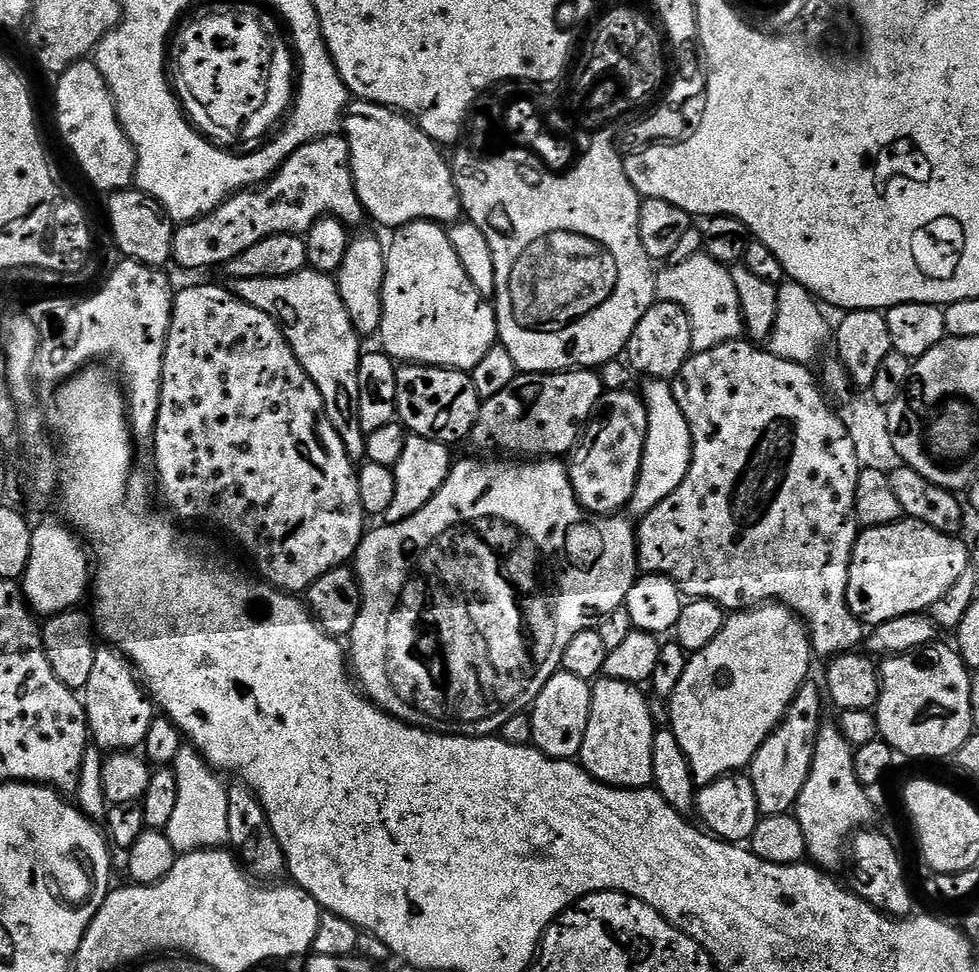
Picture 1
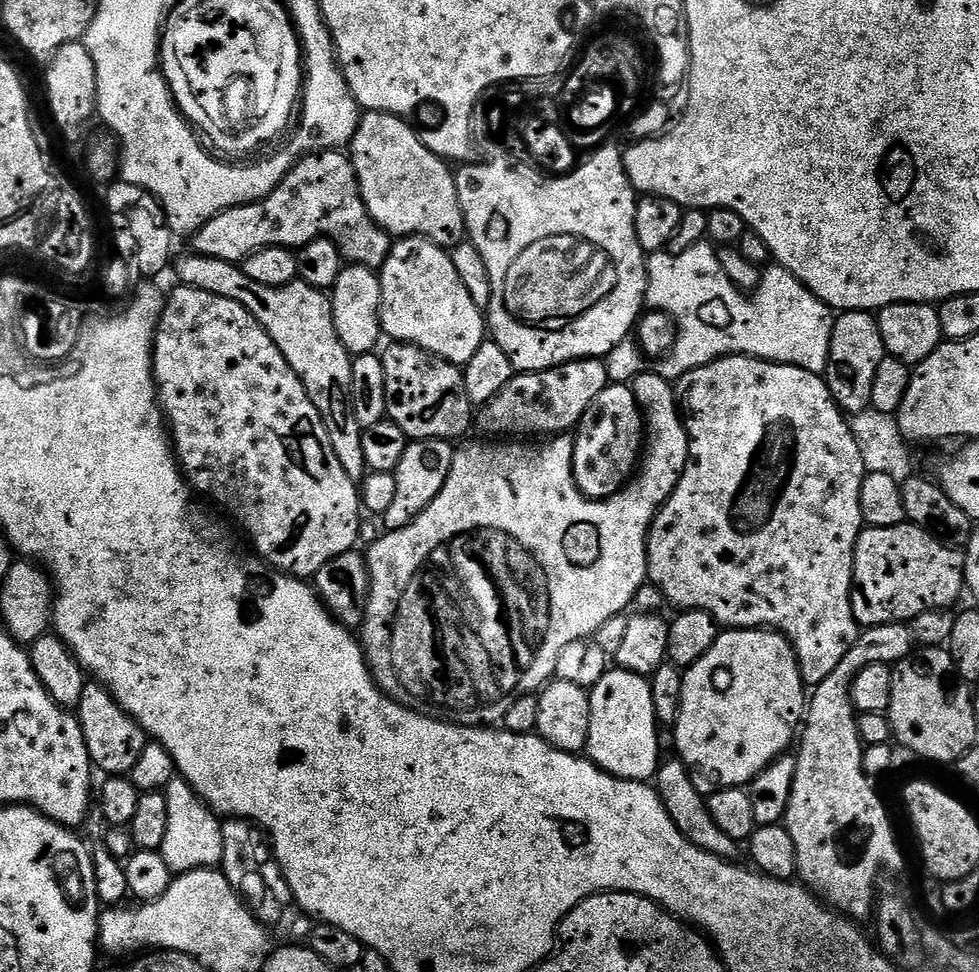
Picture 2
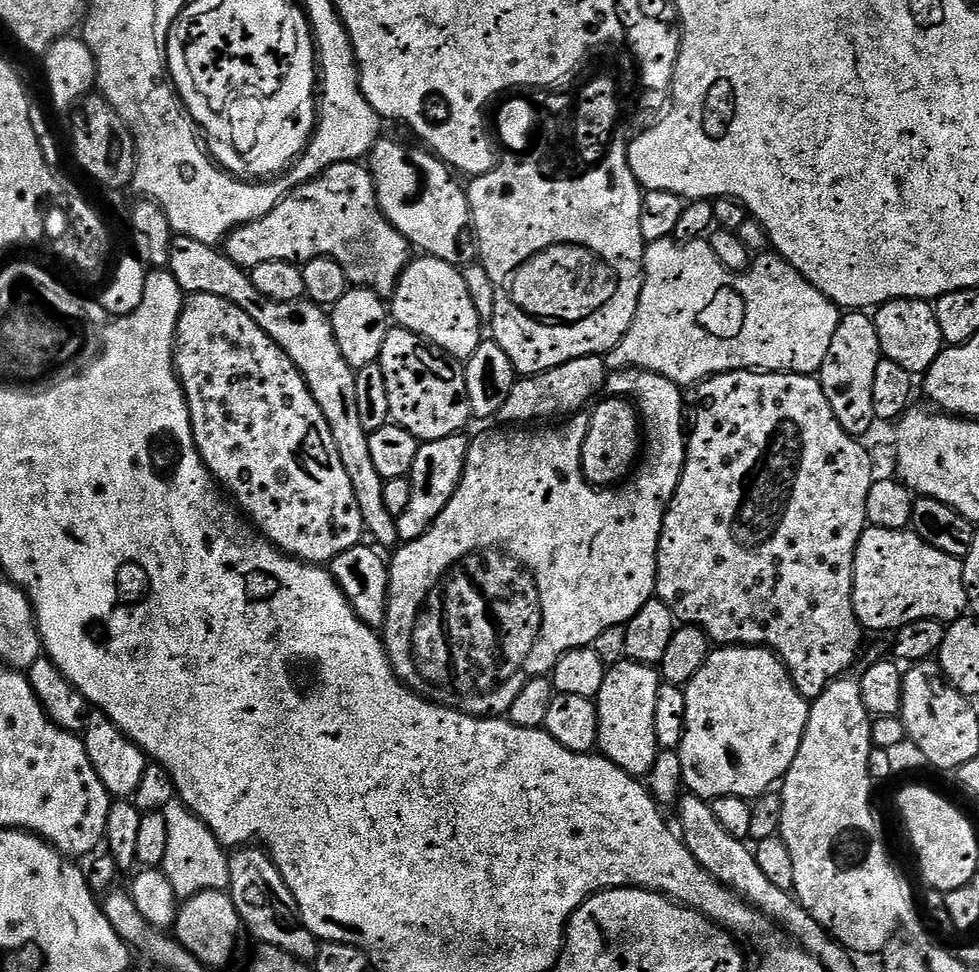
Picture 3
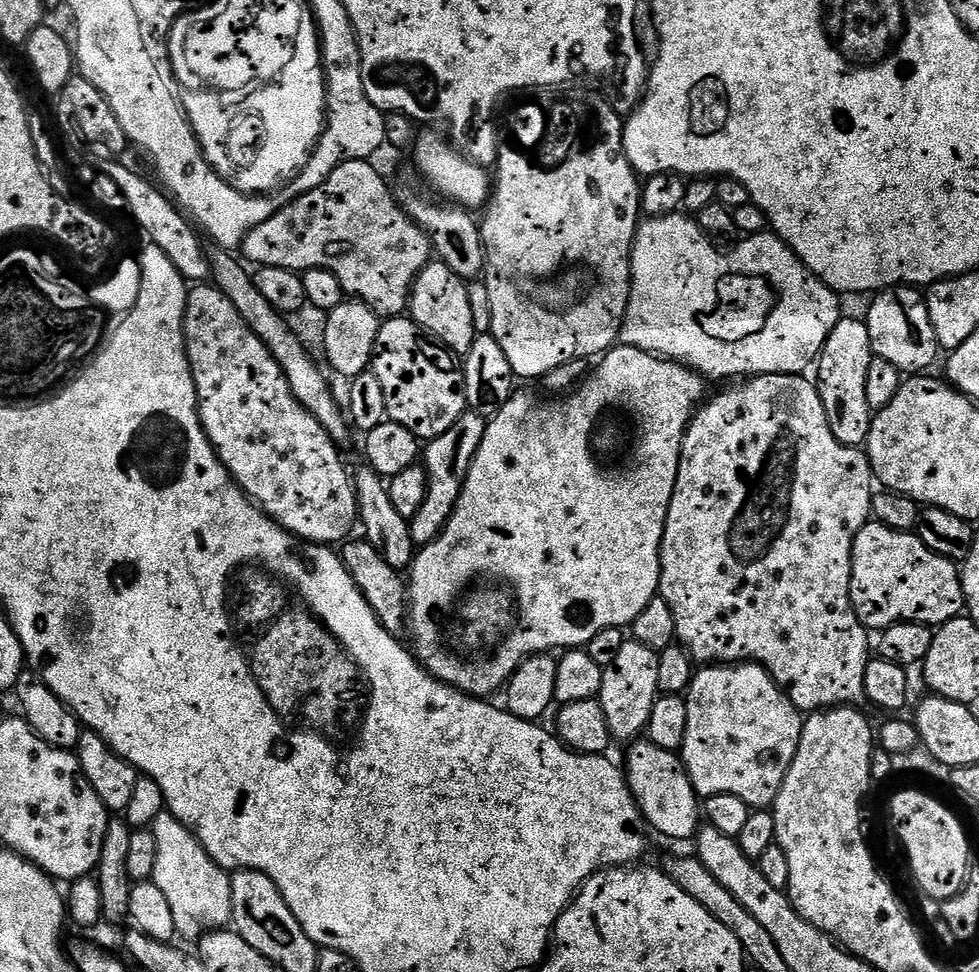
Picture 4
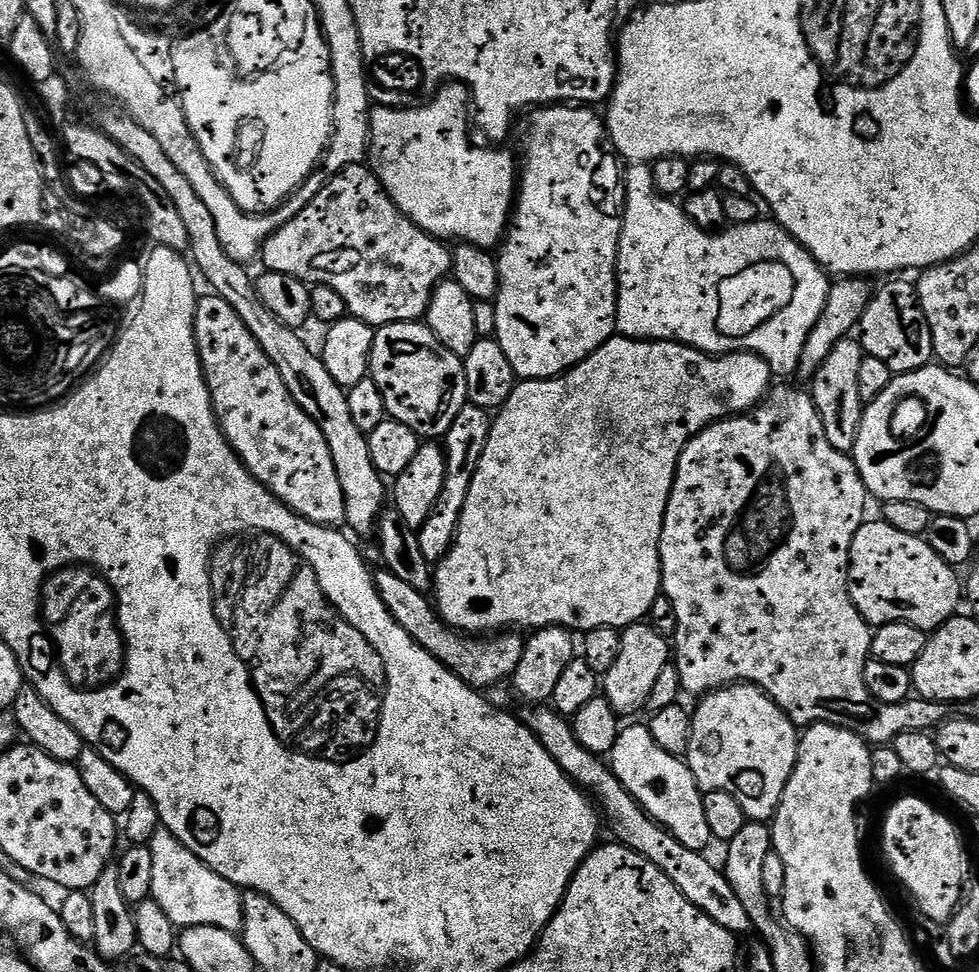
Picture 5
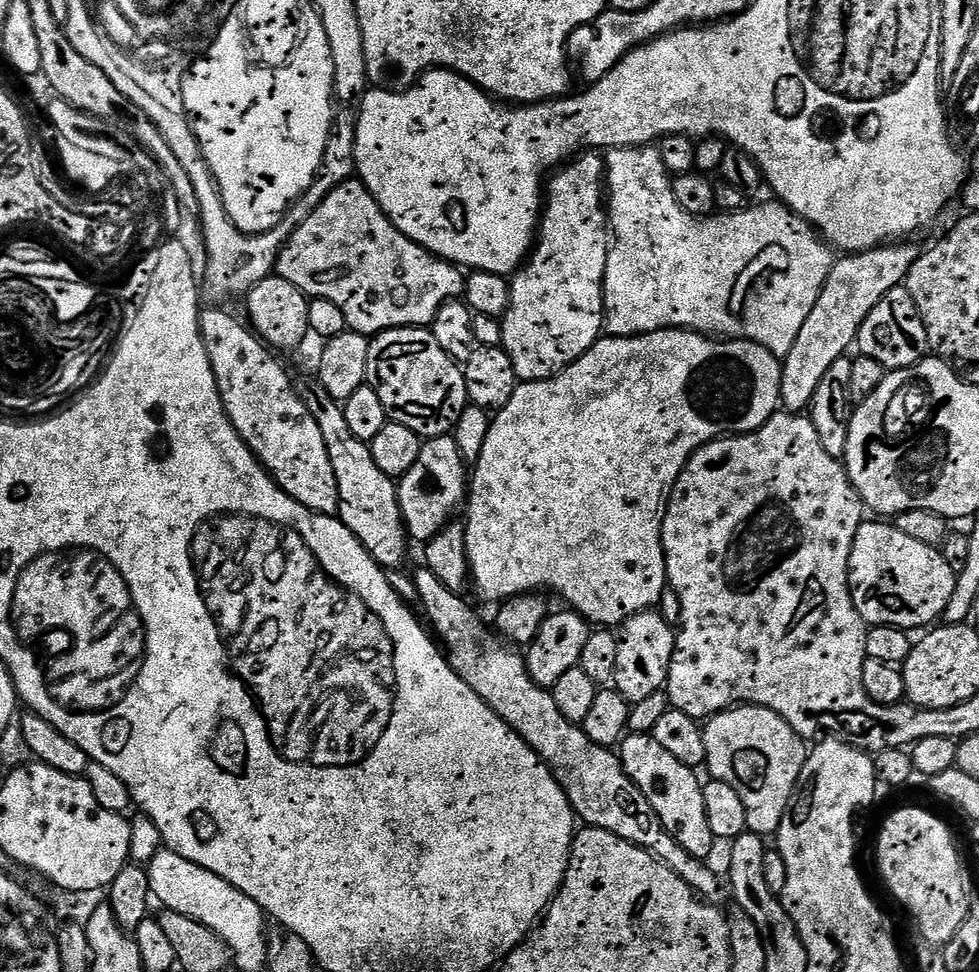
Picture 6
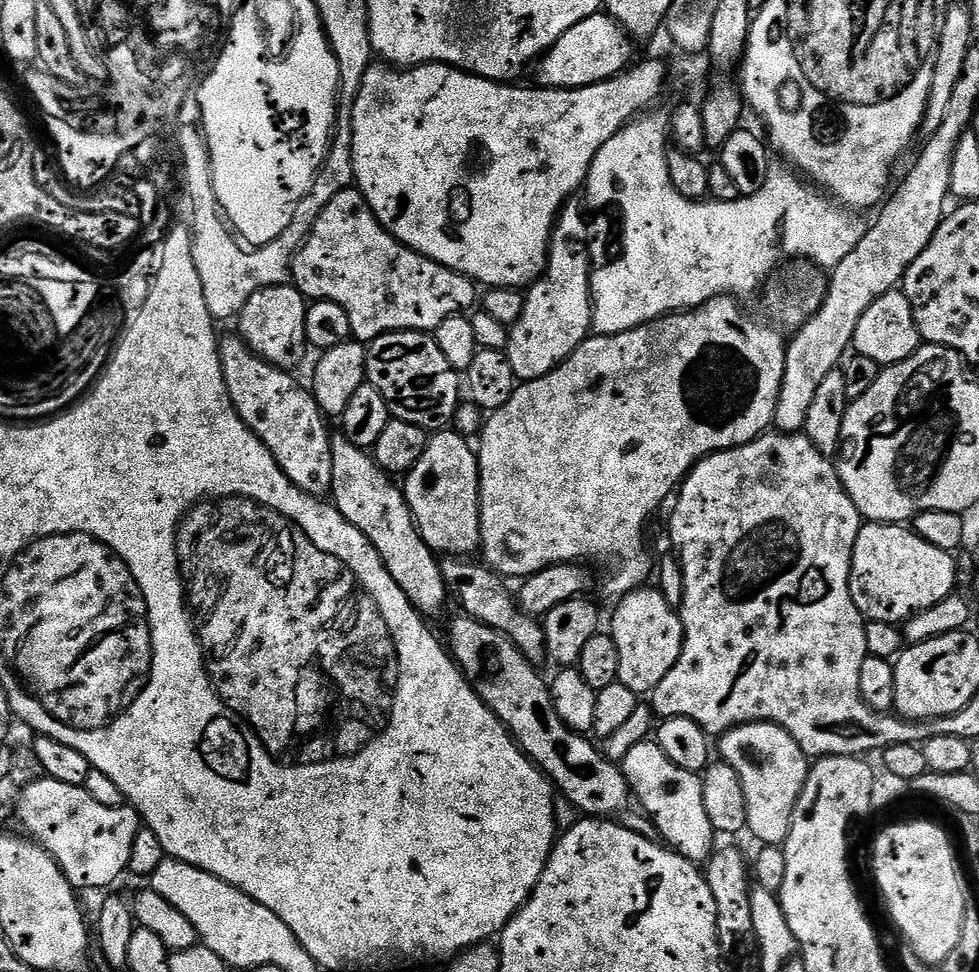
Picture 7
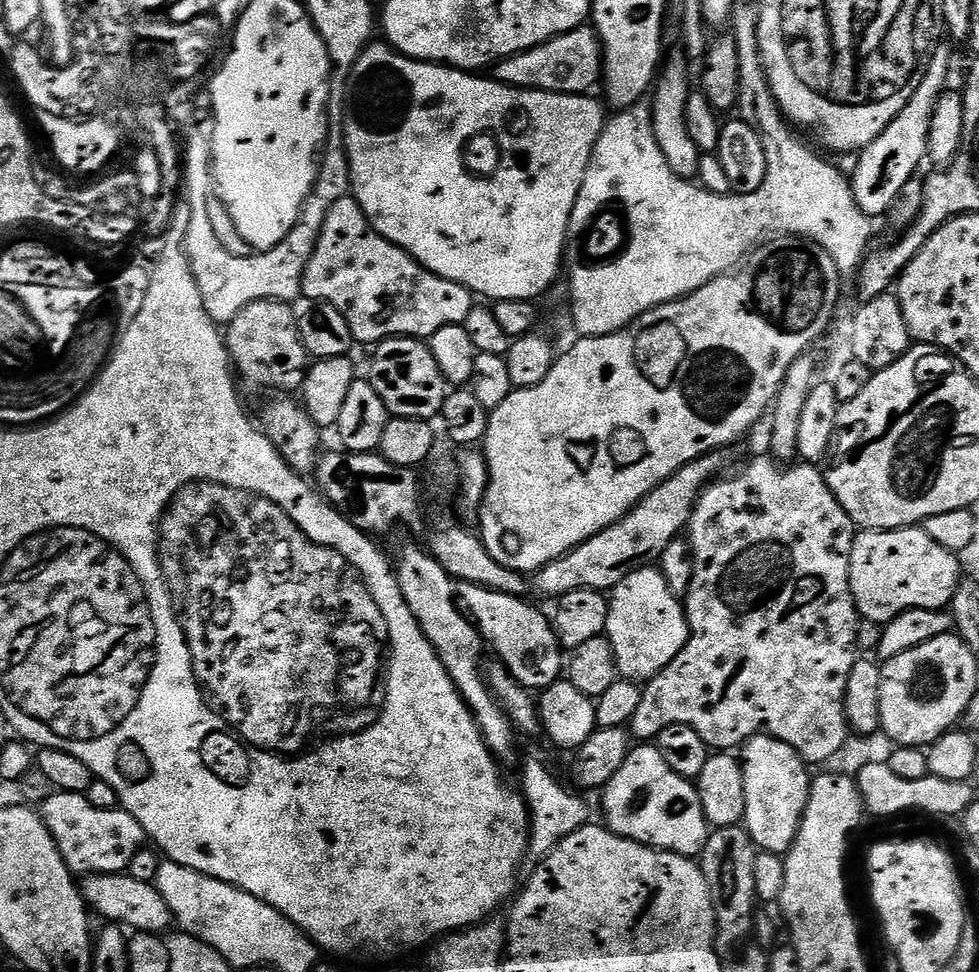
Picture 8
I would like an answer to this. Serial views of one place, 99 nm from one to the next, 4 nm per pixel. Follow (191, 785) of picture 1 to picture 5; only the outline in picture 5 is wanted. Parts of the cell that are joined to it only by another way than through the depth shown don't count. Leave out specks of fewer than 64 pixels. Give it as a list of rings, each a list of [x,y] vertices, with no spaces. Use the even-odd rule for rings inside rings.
[[[161,826],[150,842],[154,854],[154,886],[151,899],[166,910],[166,918],[177,930],[194,926],[218,926],[227,932],[239,933],[244,927],[244,902],[241,889],[222,878],[202,858],[198,858],[170,830]]]

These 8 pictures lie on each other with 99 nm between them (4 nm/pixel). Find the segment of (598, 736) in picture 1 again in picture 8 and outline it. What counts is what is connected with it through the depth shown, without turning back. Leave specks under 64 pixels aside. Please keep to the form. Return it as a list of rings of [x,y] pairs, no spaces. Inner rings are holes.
[[[659,567],[635,568],[611,589],[606,635],[614,646],[617,673],[625,680],[653,680],[666,666],[670,666],[670,662],[674,662],[690,635],[688,617],[681,597],[672,593]]]

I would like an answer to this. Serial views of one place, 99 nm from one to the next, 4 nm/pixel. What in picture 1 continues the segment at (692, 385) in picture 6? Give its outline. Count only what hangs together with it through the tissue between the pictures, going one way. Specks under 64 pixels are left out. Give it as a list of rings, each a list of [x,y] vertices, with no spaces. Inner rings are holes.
[[[648,378],[643,381],[644,392],[642,399],[646,406],[646,442],[644,443],[644,457],[640,463],[640,473],[636,489],[632,495],[630,512],[636,518],[643,518],[647,512],[654,510],[658,502],[670,498],[678,486],[686,478],[692,461],[692,435],[690,426],[678,410],[678,402],[672,393],[672,385],[664,378]],[[536,458],[531,462],[520,462],[524,464],[507,464],[504,460],[460,460],[453,463],[448,472],[448,477],[444,485],[410,518],[406,518],[397,524],[384,524],[373,530],[365,531],[363,540],[360,541],[358,550],[354,557],[354,571],[358,582],[360,583],[360,613],[354,622],[354,630],[350,637],[352,643],[352,652],[350,648],[350,672],[354,677],[355,683],[362,689],[363,695],[367,696],[376,707],[381,708],[383,712],[389,712],[391,716],[397,716],[399,720],[406,721],[407,724],[413,724],[415,728],[427,728],[438,732],[446,732],[454,736],[490,736],[499,733],[500,728],[510,718],[521,715],[525,710],[531,709],[532,703],[538,698],[542,686],[550,682],[550,678],[555,672],[561,671],[560,663],[562,654],[566,646],[570,646],[570,638],[582,630],[596,628],[604,617],[608,616],[614,610],[624,607],[624,599],[630,592],[630,588],[638,577],[638,561],[636,558],[636,528],[634,524],[624,517],[624,514],[609,514],[598,516],[591,512],[584,511],[580,507],[580,501],[576,498],[576,491],[572,488],[572,483],[568,477],[567,467],[556,458]]]

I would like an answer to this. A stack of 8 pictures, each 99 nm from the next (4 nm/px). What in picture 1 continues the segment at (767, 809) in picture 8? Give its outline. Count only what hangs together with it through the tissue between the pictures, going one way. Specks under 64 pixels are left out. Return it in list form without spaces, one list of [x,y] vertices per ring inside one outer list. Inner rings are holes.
[[[779,602],[731,613],[725,619],[722,634],[718,634],[718,638],[714,638],[706,650],[691,653],[686,674],[682,674],[678,690],[674,690],[670,697],[670,729],[676,735],[697,785],[703,786],[720,776],[747,769],[762,742],[766,742],[766,738],[770,738],[770,734],[779,726],[798,690],[809,679],[812,660],[812,641],[808,639],[804,621],[791,608]]]

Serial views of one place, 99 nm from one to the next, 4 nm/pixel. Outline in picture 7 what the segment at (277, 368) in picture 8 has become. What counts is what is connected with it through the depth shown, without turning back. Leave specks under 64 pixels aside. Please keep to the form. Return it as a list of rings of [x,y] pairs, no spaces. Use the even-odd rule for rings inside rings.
[[[291,283],[259,288],[246,302],[241,310],[238,323],[239,335],[243,336],[248,345],[274,366],[285,370],[296,370],[304,360],[304,355],[310,352],[306,338],[306,314],[308,304],[305,296]]]

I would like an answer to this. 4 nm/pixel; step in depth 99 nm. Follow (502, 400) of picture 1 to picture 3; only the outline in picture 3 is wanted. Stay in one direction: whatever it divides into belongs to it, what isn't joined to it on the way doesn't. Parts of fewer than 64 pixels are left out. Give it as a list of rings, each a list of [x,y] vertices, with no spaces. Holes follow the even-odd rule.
[[[603,355],[574,358],[570,362],[562,362],[562,366],[554,366],[545,372],[533,376],[520,376],[514,390],[510,390],[506,402],[500,408],[499,419],[508,426],[528,426],[533,422],[567,418],[585,406],[591,405],[601,395],[599,392],[602,392],[605,384],[606,360]]]

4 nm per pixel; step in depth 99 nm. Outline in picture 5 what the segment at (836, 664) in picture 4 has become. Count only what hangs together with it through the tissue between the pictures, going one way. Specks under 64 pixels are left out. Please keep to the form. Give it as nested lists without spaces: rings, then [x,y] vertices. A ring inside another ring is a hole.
[[[773,387],[768,395],[764,397],[762,406],[757,406],[751,412],[742,416],[731,416],[728,420],[720,420],[717,424],[711,424],[709,428],[703,428],[690,443],[682,450],[680,461],[678,462],[678,470],[676,471],[676,481],[672,487],[670,494],[670,502],[666,506],[666,518],[664,519],[664,529],[662,530],[662,538],[660,539],[660,575],[662,577],[662,594],[666,598],[670,598],[670,602],[674,606],[674,618],[676,619],[676,634],[674,637],[674,663],[678,670],[678,678],[680,679],[680,687],[685,693],[688,692],[695,698],[703,698],[709,692],[716,692],[719,688],[727,688],[729,684],[754,684],[767,694],[776,705],[790,717],[792,723],[797,726],[807,726],[809,724],[833,724],[834,726],[842,726],[846,730],[850,730],[854,734],[858,734],[864,740],[868,741],[872,746],[888,746],[892,741],[898,738],[898,734],[910,734],[911,732],[932,732],[940,727],[941,724],[953,719],[954,708],[950,704],[939,704],[937,700],[921,700],[919,698],[909,698],[903,704],[887,704],[886,702],[878,702],[878,698],[874,698],[874,694],[870,694],[870,690],[864,681],[864,664],[870,658],[872,651],[872,634],[873,629],[867,620],[862,618],[862,614],[854,606],[854,602],[848,593],[848,555],[852,549],[854,542],[854,534],[858,534],[858,530],[866,522],[864,516],[864,507],[870,503],[868,487],[862,482],[862,478],[858,474],[858,466],[855,459],[847,452],[839,452],[834,450],[834,446],[830,446],[830,442],[826,439],[826,430],[822,430],[822,418],[816,409],[816,403],[807,391],[804,392],[800,388],[779,388]]]

